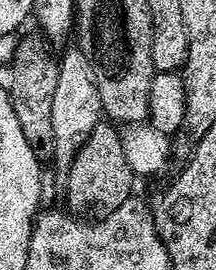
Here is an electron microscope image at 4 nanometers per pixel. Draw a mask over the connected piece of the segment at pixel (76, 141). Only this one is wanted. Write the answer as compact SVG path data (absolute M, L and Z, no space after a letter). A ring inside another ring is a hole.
M68 48L58 58L58 84L54 87L54 101L50 104L50 125L54 128L54 148L51 161L57 179L67 179L70 164L86 142L86 136L102 121L104 109L98 92L98 84L94 84L94 76L86 56L82 56L79 48Z

